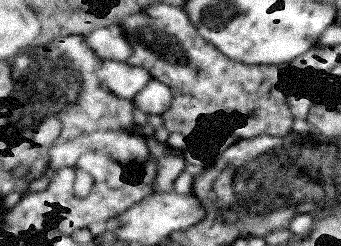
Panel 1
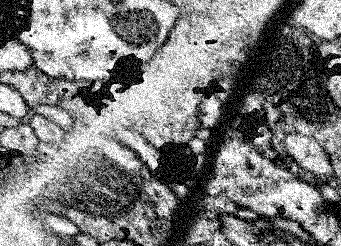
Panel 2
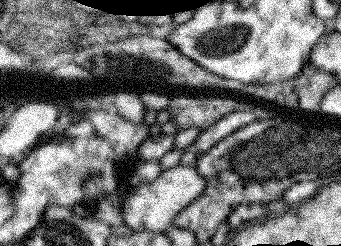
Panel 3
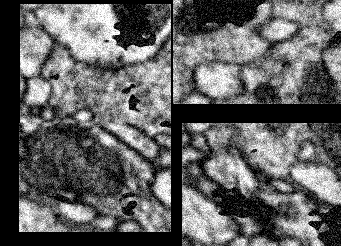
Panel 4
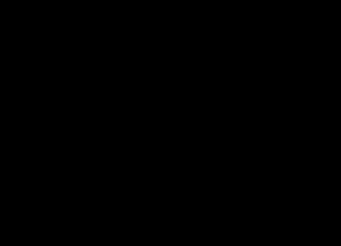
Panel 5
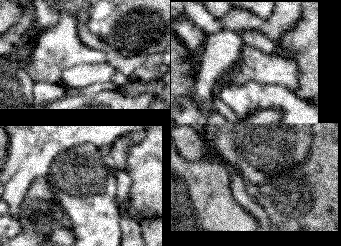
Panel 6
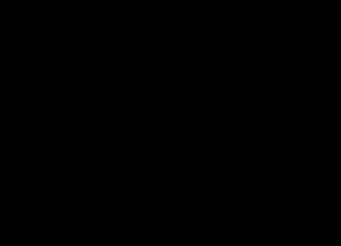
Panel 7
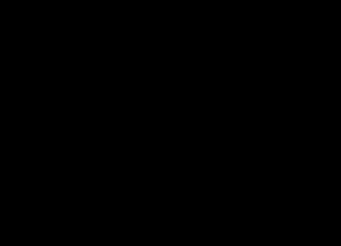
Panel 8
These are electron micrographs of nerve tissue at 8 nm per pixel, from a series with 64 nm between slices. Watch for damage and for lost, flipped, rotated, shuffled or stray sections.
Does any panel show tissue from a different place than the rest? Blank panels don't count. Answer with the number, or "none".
6

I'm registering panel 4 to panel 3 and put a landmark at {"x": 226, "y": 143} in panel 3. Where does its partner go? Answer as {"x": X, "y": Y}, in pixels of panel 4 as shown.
{"x": 128, "y": 151}

